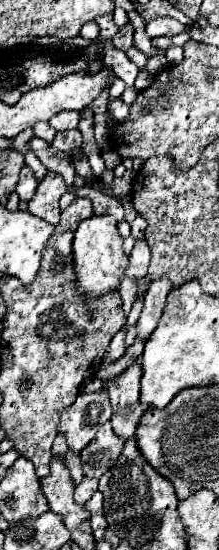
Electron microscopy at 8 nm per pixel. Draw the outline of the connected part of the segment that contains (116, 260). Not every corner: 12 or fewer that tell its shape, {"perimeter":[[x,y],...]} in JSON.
{"perimeter":[[89,217],[73,237],[75,291],[119,293],[129,255],[115,217]]}

